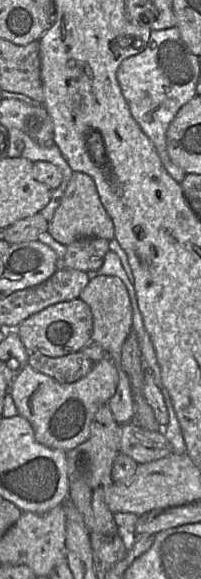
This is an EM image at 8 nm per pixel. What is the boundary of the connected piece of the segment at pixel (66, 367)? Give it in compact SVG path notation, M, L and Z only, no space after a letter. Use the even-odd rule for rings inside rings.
M82 351L60 357L49 357L38 352L28 354L28 365L60 383L73 383L85 377L94 362Z

